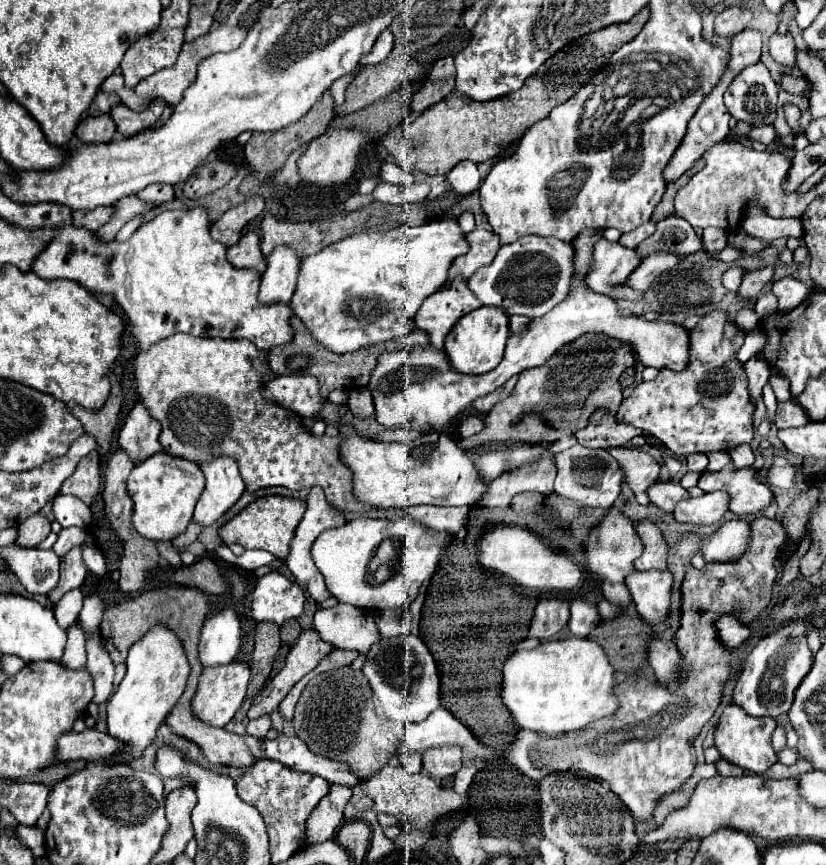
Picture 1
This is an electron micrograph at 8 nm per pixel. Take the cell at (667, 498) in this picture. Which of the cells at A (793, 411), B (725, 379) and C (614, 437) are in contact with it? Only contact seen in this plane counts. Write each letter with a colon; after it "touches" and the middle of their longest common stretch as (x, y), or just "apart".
A: apart
B: apart
C: apart

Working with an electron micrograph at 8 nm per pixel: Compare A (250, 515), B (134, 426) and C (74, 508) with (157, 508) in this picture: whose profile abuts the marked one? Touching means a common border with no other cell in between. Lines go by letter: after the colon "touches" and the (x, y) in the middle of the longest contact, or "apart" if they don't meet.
A: apart
B: touches (148, 456)
C: apart

